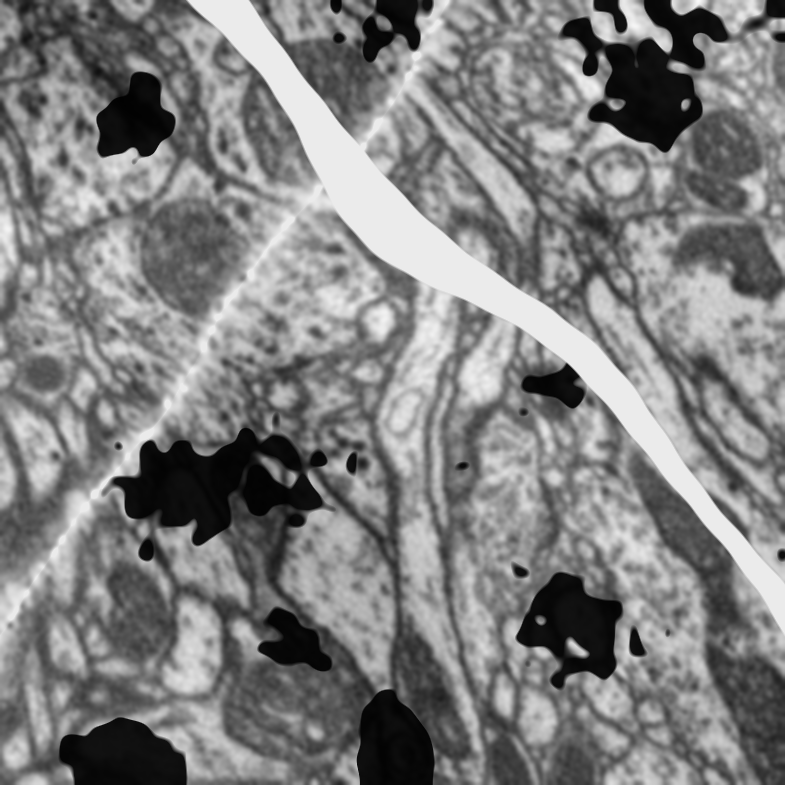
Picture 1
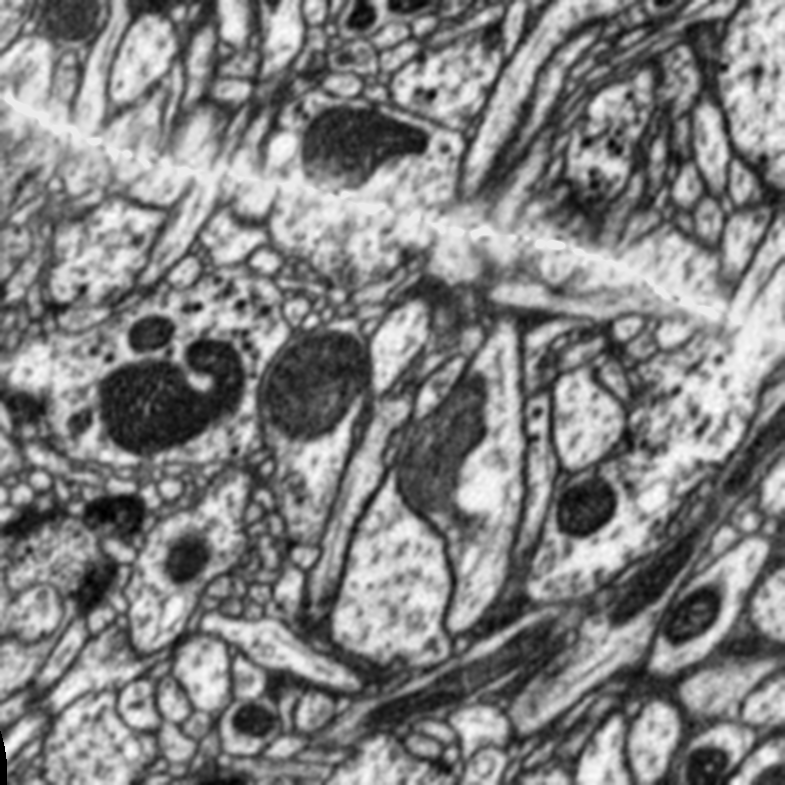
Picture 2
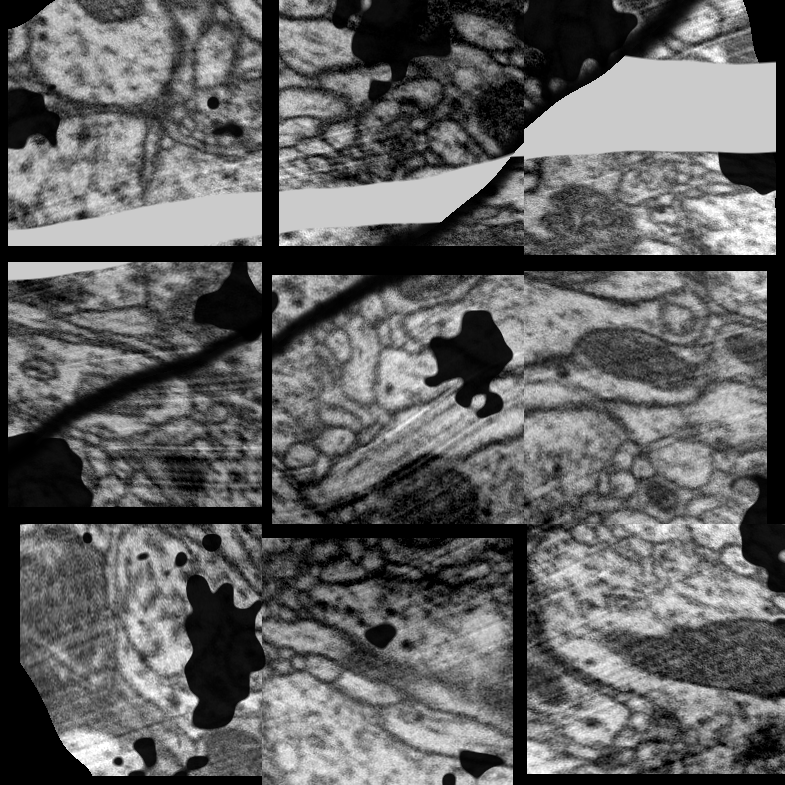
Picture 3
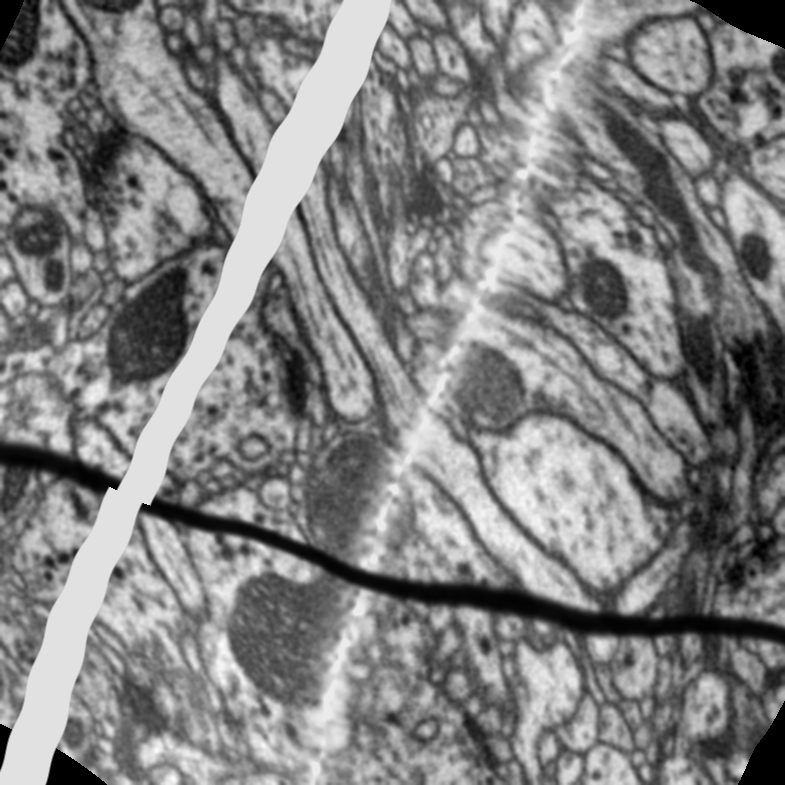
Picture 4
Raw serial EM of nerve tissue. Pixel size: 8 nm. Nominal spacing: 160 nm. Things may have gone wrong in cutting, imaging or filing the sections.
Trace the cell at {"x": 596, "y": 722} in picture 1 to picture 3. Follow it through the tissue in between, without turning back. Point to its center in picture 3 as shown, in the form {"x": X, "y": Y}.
{"x": 728, "y": 521}

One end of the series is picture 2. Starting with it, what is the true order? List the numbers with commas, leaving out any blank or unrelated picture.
2, 4, 3, 1

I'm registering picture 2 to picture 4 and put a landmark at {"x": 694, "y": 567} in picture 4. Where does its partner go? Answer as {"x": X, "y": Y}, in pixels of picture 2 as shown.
{"x": 398, "y": 708}

